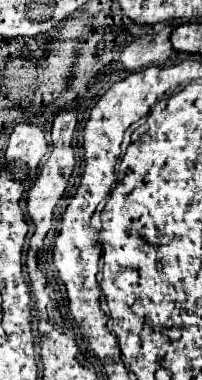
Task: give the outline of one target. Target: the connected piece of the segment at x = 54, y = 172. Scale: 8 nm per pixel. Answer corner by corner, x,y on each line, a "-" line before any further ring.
62,110
54,124
52,124
52,154
48,158
48,162
44,164
38,180
34,182
34,186
30,188
28,192
28,214
32,218
32,224
34,224
34,236
32,240
36,240
38,236
46,236
46,232
50,230
52,226
52,214
54,214
54,206
58,204
58,200
62,198
66,186
68,186
68,178
74,170
74,150
72,150
72,134
74,134
74,128
76,128
76,112
74,110

